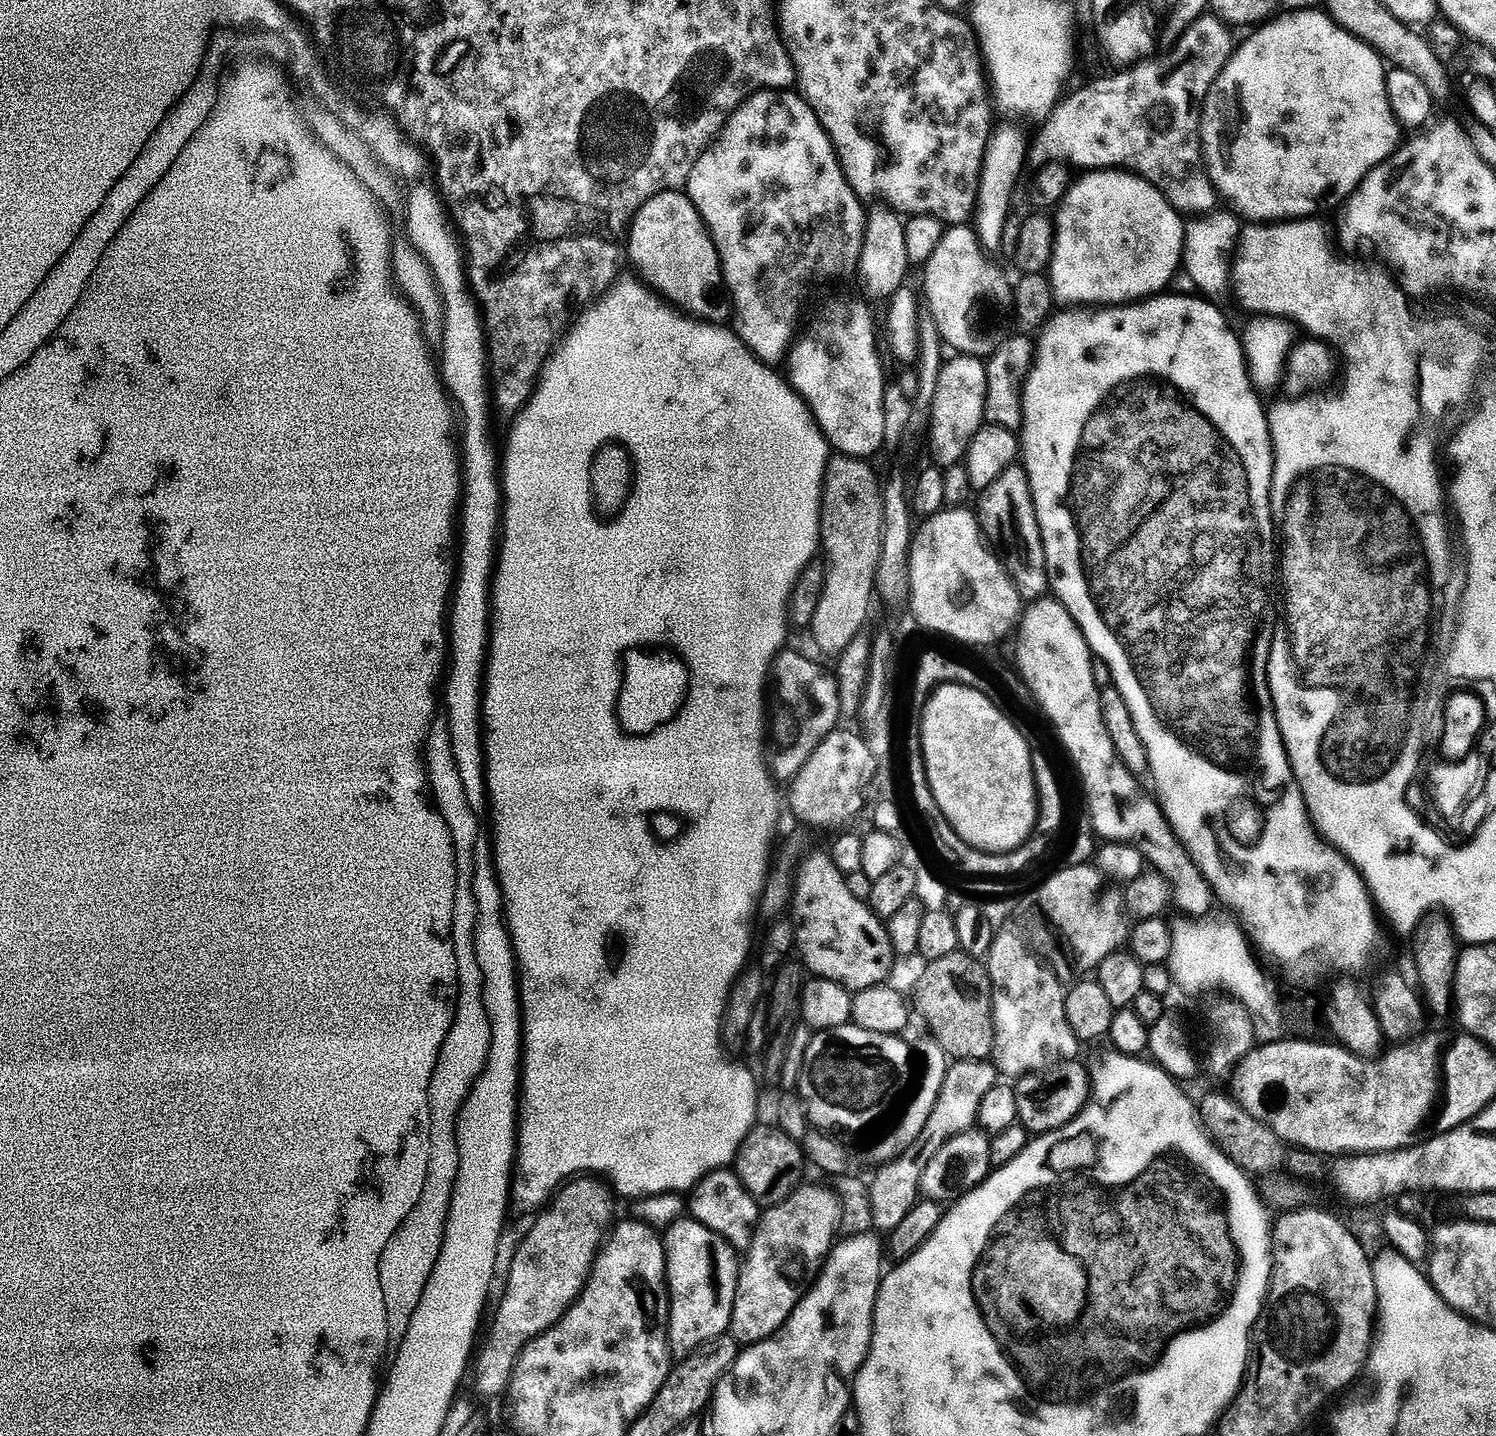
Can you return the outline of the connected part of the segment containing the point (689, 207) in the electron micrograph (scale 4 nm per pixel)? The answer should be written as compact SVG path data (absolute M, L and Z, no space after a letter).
M669 190L650 198L642 204L632 219L630 230L631 267L637 268L639 279L647 287L655 290L667 303L683 310L693 318L708 318L712 312L712 291L722 284L720 257L716 253L716 244L712 235L704 227L704 220L687 195L680 190Z

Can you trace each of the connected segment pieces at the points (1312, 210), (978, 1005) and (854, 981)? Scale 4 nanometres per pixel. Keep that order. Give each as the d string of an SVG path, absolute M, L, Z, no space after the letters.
M1292 10L1287 14L1289 16L1280 16L1276 21L1273 19L1271 22L1265 23L1263 26L1257 27L1255 31L1253 31L1257 32L1254 33L1253 36L1241 46L1241 48L1239 45L1239 47L1235 49L1232 59L1230 59L1228 65L1224 67L1220 77L1216 79L1214 87L1208 91L1208 97L1205 98L1204 106L1200 113L1200 142L1202 145L1202 160L1206 165L1206 175L1214 189L1215 195L1219 197L1223 203L1225 200L1225 202L1229 204L1227 207L1231 209L1237 217L1243 218L1245 221L1248 219L1248 222L1291 222L1293 220L1303 220L1305 218L1315 217L1317 215L1316 211L1318 211L1319 208L1321 211L1333 196L1345 196L1346 194L1350 194L1350 190L1354 190L1354 186L1357 186L1357 181L1361 181L1363 176L1372 168L1372 164L1376 164L1376 160L1380 160L1380 156L1388 156L1388 152L1392 152L1392 144L1396 144L1396 140L1402 135L1401 125L1398 123L1395 114L1392 112L1391 104L1388 101L1386 64L1380 53L1375 52L1375 50L1372 49L1369 44L1364 43L1359 36L1353 36L1348 29L1341 28L1339 23L1337 23L1327 11Z
M956 951L954 954L946 954L946 958L938 958L937 960L929 960L923 965L924 973L920 976L920 981L916 984L916 1004L914 1000L914 1008L920 1011L922 1019L928 1023L931 1039L936 1040L940 1044L942 1050L953 1061L959 1062L961 1060L983 1060L987 1061L992 1055L992 1044L995 1042L995 1026L992 1022L992 987L991 978L988 976L988 969L977 957L968 955L967 952Z
M831 855L804 860L795 873L794 887L790 912L796 915L794 944L800 947L803 967L809 973L812 971L813 977L838 982L853 994L885 983L898 962L889 929L865 901L850 894L845 873Z

